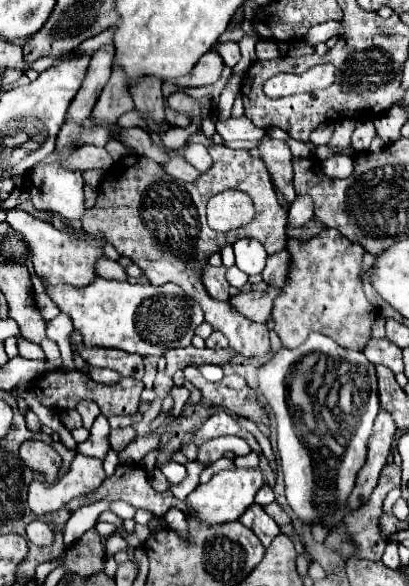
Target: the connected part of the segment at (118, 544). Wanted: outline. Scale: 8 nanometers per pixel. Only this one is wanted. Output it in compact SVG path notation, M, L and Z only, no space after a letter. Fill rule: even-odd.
M111 536L111 538L107 538L107 542L105 542L105 548L107 548L107 554L111 554L111 556L115 556L117 552L127 552L127 548L129 548L129 544L125 542L125 538L123 536Z

